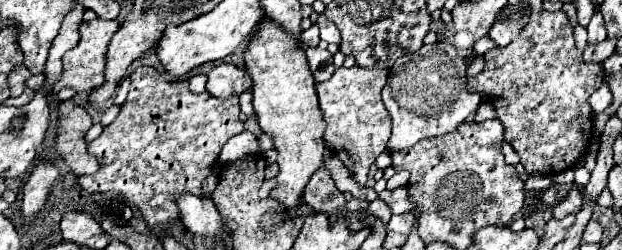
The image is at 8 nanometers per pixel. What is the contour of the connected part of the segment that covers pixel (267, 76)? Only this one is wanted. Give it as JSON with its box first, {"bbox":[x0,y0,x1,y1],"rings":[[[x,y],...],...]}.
{"bbox":[244,20,326,218],"rings":[[[264,20],[264,24],[258,28],[258,34],[244,50],[244,62],[248,74],[252,76],[254,112],[258,116],[258,124],[264,132],[274,136],[274,148],[278,150],[278,186],[270,192],[270,198],[280,202],[290,218],[296,218],[308,180],[324,166],[326,144],[322,136],[326,122],[314,90],[316,84],[312,72],[298,42],[292,42],[280,24],[272,24],[272,20]]]}

